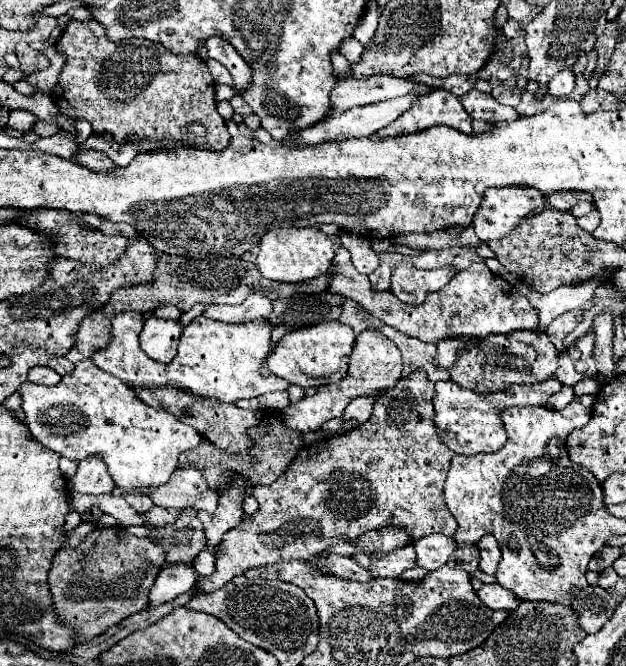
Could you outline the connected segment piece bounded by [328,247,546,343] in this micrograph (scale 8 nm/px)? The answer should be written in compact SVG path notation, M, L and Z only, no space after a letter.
M340 247L334 257L334 277L328 291L354 299L376 319L384 321L390 327L396 327L404 335L416 337L426 343L438 343L442 339L508 333L516 329L546 331L546 327L540 327L538 311L528 301L528 297L502 277L494 275L484 261L474 261L468 269L454 275L448 285L428 295L422 305L408 305L398 301L392 295L392 291L376 291L368 281L368 275L362 275L352 267L350 253L344 247Z

